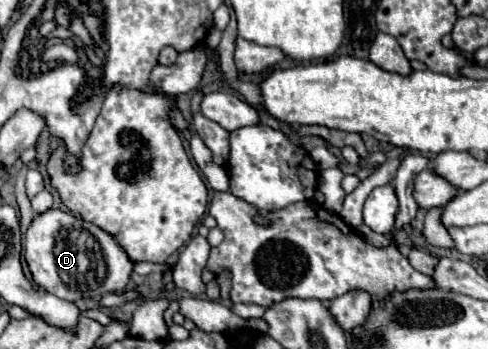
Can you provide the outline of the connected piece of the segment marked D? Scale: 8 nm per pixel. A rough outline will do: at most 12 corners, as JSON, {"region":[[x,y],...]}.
{"region":[[61,209],[31,221],[35,285],[67,301],[127,289],[109,233]]}

